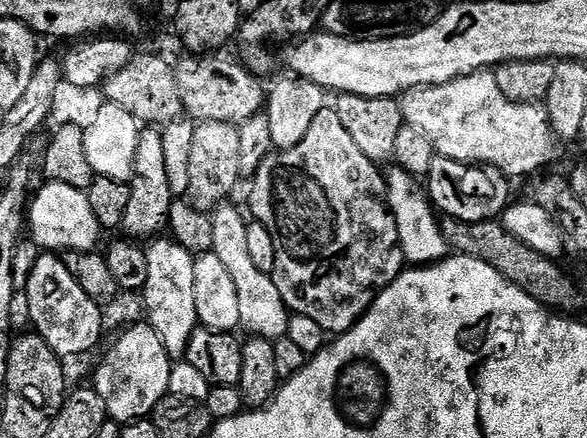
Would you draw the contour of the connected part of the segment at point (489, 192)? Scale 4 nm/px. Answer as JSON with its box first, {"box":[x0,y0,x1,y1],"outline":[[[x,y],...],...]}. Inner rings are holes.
{"box":[425,155,512,221],"outline":[[[438,155],[433,159],[433,167],[429,167],[425,184],[425,192],[436,210],[443,217],[458,221],[494,221],[512,200],[512,182],[506,173],[494,169],[492,165],[468,165],[466,161],[454,161]]]}

